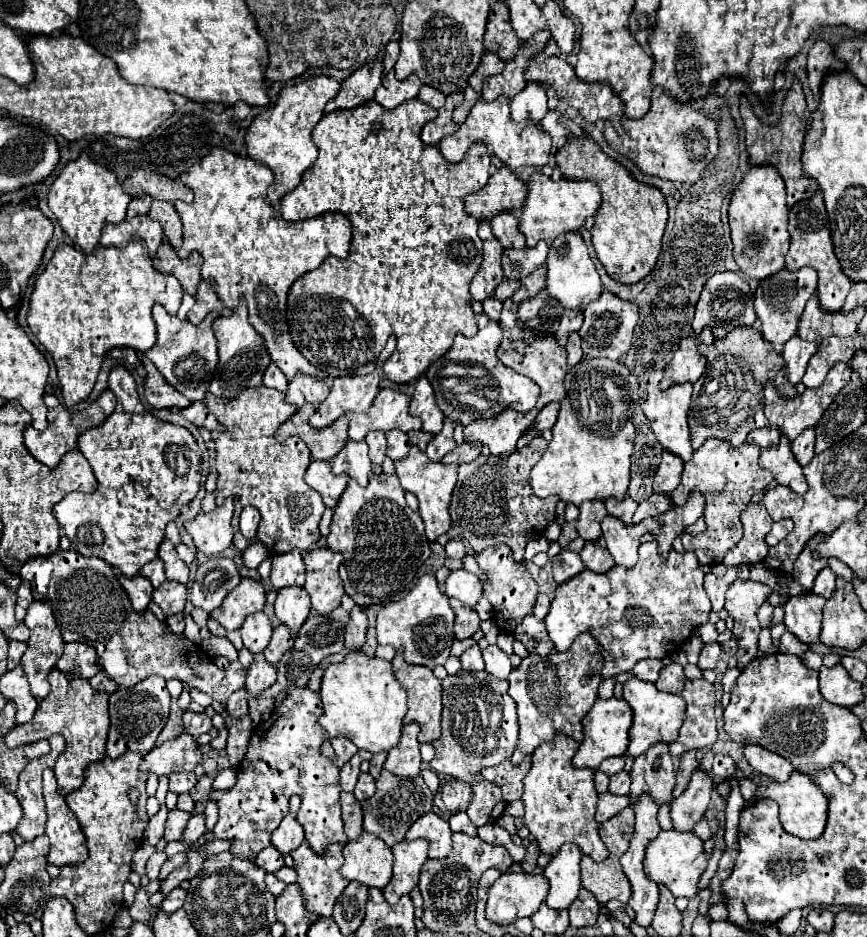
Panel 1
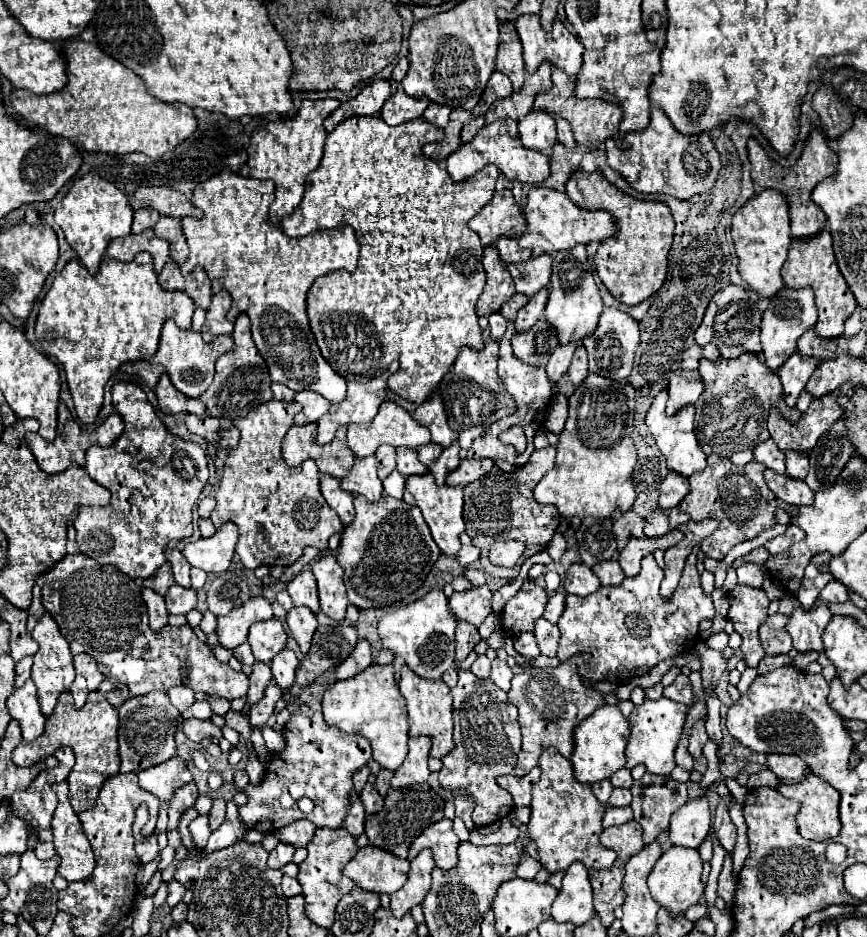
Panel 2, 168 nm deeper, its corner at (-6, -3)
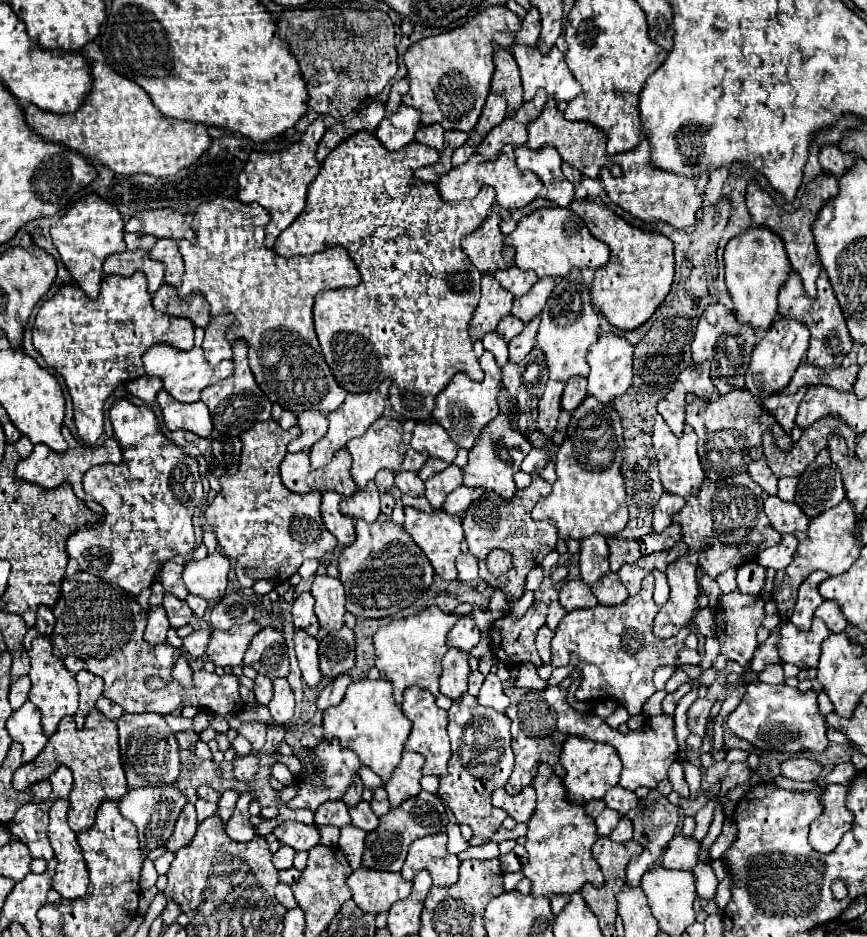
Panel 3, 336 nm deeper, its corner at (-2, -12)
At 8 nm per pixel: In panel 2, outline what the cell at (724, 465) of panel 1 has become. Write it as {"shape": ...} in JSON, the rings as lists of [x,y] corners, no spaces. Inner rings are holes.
{"shape":[[[709,455],[707,467],[699,473],[693,473],[693,477],[689,477],[691,491],[679,503],[679,509],[683,513],[689,513],[693,521],[709,519],[709,517],[719,521],[719,529],[707,541],[701,543],[701,551],[707,557],[721,561],[731,547],[743,541],[755,539],[761,531],[775,525],[773,519],[777,511],[777,501],[773,491],[769,491],[769,487],[765,485],[763,471],[765,471],[765,465],[757,461],[751,461],[745,467],[735,467],[725,457]]]}

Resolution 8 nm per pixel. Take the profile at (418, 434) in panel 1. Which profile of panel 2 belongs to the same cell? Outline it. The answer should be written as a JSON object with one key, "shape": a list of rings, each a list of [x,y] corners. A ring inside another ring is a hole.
{"shape":[[[429,443],[429,445],[423,445],[423,447],[417,447],[417,457],[423,465],[429,467],[431,463],[435,463],[439,459],[441,451],[443,451],[443,447],[439,447],[435,443]]]}

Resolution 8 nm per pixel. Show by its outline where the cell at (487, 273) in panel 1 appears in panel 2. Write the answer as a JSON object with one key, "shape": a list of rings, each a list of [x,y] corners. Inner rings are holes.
{"shape":[[[495,245],[485,247],[483,251],[483,267],[487,273],[487,285],[477,301],[477,315],[487,317],[491,313],[497,313],[505,301],[509,301],[515,295],[513,279],[503,267]]]}

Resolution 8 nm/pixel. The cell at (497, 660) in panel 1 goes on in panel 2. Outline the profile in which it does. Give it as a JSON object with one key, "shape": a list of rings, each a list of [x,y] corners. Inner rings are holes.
{"shape":[[[495,659],[495,661],[491,661],[491,681],[497,685],[497,687],[501,687],[503,691],[509,691],[511,689],[511,679],[513,679],[513,673],[511,673],[511,669],[509,669],[509,665],[505,663],[505,661],[499,661],[499,659]]]}

